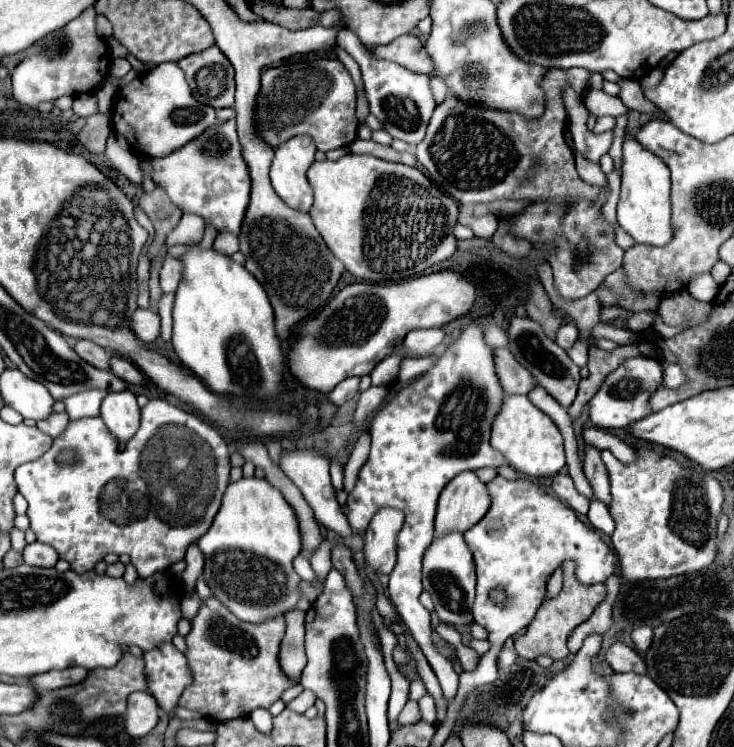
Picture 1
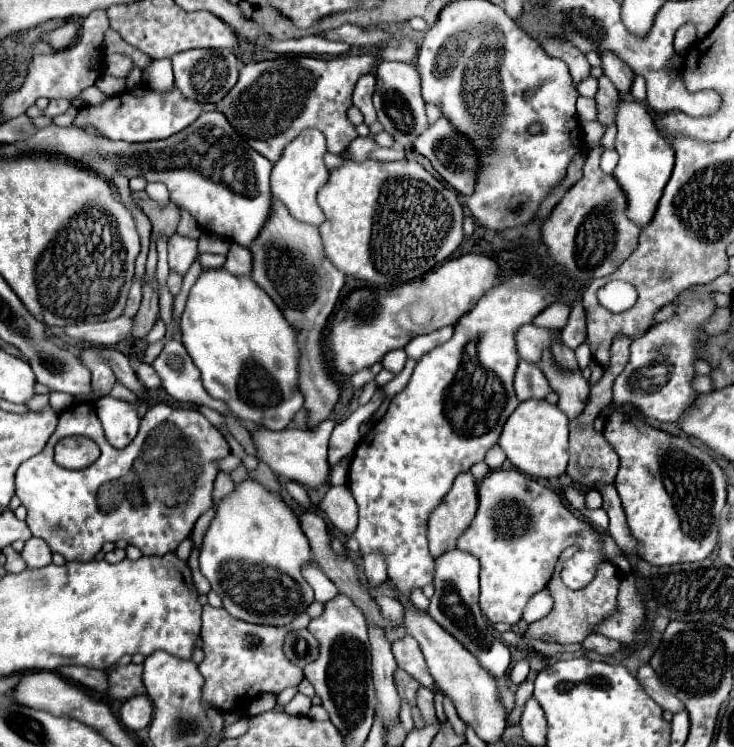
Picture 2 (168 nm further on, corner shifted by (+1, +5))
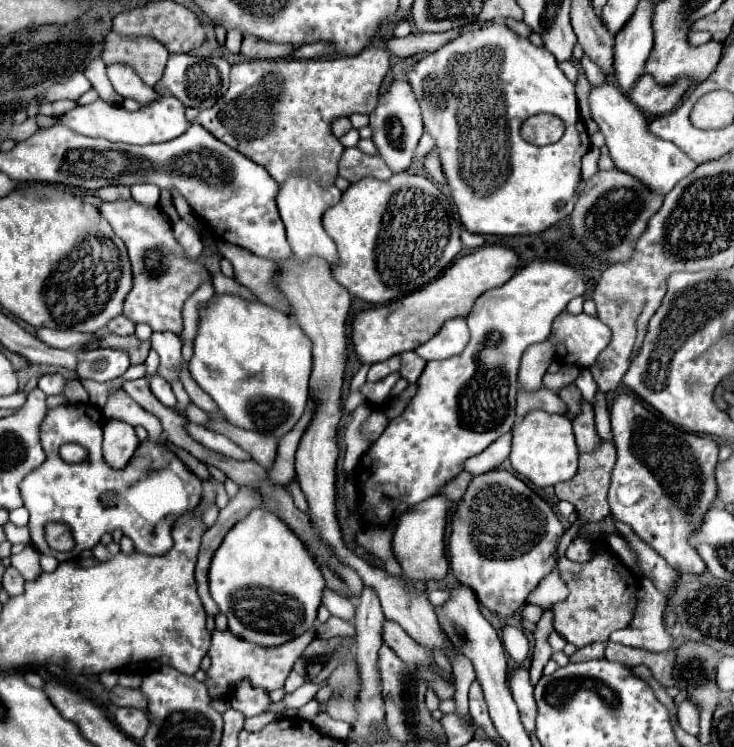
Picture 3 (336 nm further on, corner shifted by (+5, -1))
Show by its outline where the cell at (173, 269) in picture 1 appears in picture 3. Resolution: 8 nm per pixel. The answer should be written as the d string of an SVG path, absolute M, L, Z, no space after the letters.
M179 219L175 225L173 225L173 231L175 231L175 239L183 245L185 249L185 255L189 259L197 259L203 251L203 241L201 241L201 235L195 227L191 227L187 221Z

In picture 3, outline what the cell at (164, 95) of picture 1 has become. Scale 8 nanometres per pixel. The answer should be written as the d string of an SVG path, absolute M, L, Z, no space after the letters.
M167 95L161 101L151 103L149 107L143 107L135 113L123 109L123 107L111 107L109 103L97 99L91 105L79 105L65 115L61 115L55 125L65 125L71 131L85 135L85 137L103 137L109 141L121 141L131 145L147 145L147 143L165 143L179 135L183 135L189 129L189 121L185 119L185 107L179 99Z

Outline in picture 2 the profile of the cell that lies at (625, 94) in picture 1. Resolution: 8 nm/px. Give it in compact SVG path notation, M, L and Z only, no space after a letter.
M599 53L601 57L601 67L603 73L611 79L611 83L617 87L619 93L627 95L631 85L633 85L633 77L635 73L629 69L629 65L625 65L621 59L617 59L613 53Z

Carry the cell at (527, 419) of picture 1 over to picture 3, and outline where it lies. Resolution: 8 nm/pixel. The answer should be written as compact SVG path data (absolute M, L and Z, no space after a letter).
M531 411L513 427L511 465L517 473L525 475L537 487L551 487L569 481L577 473L579 449L575 443L571 419L567 415L551 415L545 411Z

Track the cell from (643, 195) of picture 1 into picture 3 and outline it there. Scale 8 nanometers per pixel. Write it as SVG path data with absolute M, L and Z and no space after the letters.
M603 83L603 85L591 87L589 109L591 109L593 121L599 125L599 131L605 137L605 145L609 147L615 167L637 177L655 193L671 191L679 179L683 179L685 175L689 175L689 171L693 171L697 167L697 163L693 163L693 159L689 159L673 143L653 137L647 131L645 115L613 83Z

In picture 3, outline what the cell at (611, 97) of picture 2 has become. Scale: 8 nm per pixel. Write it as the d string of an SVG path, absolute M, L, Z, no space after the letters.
M583 55L581 65L583 65L583 69L585 69L587 79L589 79L591 85L601 85L601 83L605 83L607 75L601 71L601 67L597 67L597 63L593 63L593 59L589 59L589 55Z

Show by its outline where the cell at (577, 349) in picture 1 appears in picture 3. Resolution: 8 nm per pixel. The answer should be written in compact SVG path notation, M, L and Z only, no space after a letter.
M598 391L595 395L595 429L598 435L607 441L612 442L613 435L610 426L610 414L607 409L607 400L604 393Z

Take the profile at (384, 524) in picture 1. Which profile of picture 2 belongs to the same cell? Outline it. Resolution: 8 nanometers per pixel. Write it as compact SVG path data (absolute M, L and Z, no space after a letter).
M381 551L363 555L363 573L369 585L379 585L387 579L387 561Z

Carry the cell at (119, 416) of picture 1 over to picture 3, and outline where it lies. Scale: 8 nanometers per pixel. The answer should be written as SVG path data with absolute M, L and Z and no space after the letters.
M109 419L103 431L105 431L105 441L103 441L105 463L111 469L123 469L139 445L135 429L129 423Z

